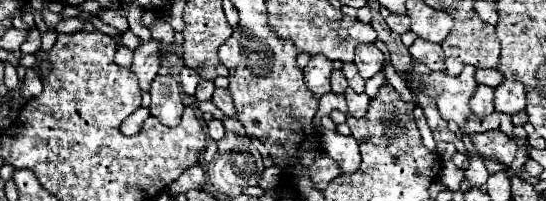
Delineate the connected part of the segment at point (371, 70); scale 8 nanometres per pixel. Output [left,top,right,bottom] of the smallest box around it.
[354,45,384,79]

